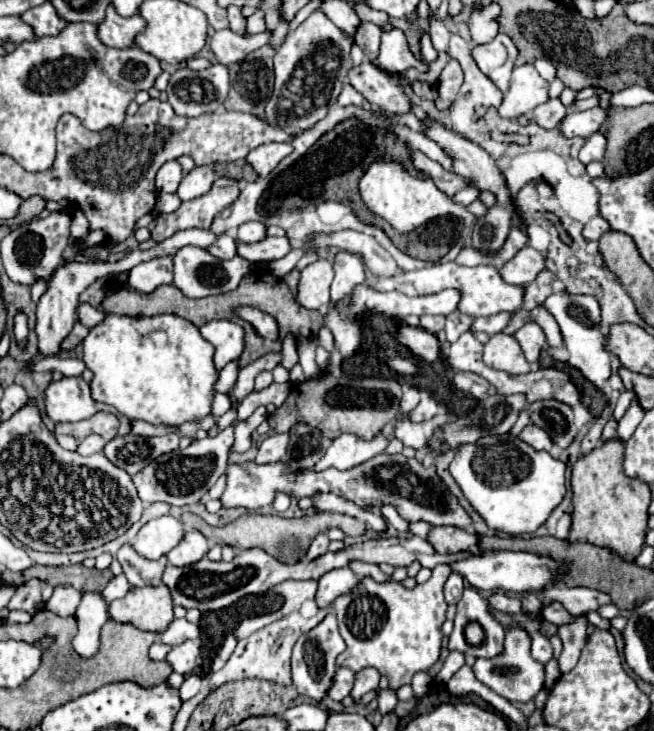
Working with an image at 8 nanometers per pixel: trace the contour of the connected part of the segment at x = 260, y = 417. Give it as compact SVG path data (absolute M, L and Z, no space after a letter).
M260 406L248 420L238 422L236 424L236 434L234 434L234 446L230 448L230 452L246 452L252 446L252 432L268 418L266 406Z

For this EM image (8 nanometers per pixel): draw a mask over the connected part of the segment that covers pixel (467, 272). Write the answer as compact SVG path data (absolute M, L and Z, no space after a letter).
M446 262L446 264L434 264L430 268L424 270L416 270L416 272L404 272L400 276L392 276L386 280L388 286L378 286L378 280L372 284L374 290L400 290L408 296L424 296L424 294L436 294L444 288L460 288L460 292L464 292L462 300L460 300L460 312L468 314L472 318L478 316L492 316L498 312L514 312L516 308L522 306L522 298L524 298L524 286L514 286L514 284L506 284L504 280L500 280L500 274L496 268L492 266L460 266L456 262Z

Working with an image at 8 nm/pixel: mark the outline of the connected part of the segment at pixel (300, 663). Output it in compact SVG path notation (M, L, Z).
M330 612L316 628L302 634L298 638L296 646L294 646L294 652L292 652L292 682L294 682L296 690L302 692L302 694L316 694L318 700L322 696L326 696L328 688L332 686L332 676L336 672L336 658L344 650L346 650L346 644L342 640L340 632L338 632L336 614Z

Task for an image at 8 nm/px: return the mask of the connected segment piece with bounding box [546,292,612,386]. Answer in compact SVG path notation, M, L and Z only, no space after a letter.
M552 294L546 300L546 310L556 318L564 346L570 352L570 366L578 368L586 380L592 384L602 384L610 378L610 354L604 352L604 336L598 330L600 324L600 308L592 296L574 296L574 294Z

